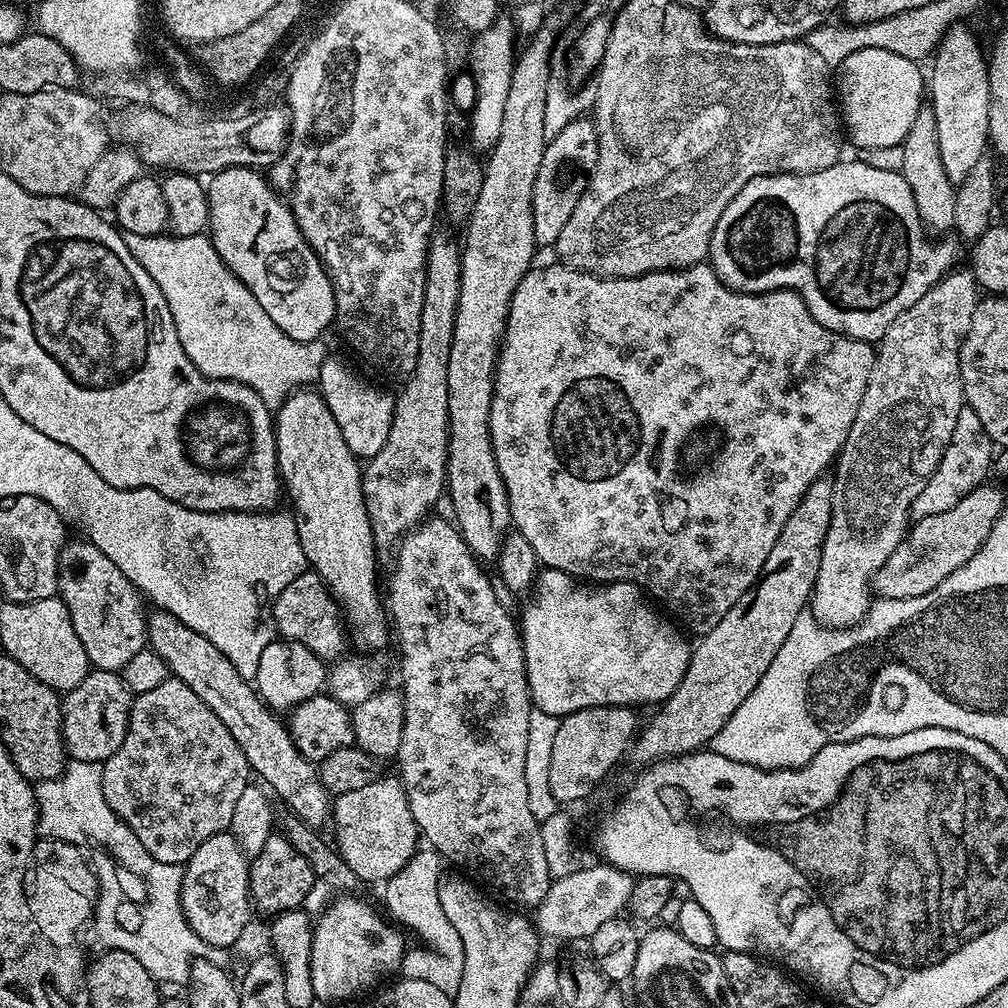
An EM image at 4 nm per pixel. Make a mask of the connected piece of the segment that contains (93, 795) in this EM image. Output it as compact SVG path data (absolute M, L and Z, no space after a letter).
M72 760L57 780L39 781L35 790L36 809L40 815L39 835L44 838L62 839L63 842L72 843L90 854L90 863L95 869L99 884L94 913L96 936L101 944L99 947L134 954L134 958L138 958L138 962L142 962L142 966L146 966L148 973L158 982L169 980L172 984L187 985L192 975L192 962L205 955L206 945L186 922L180 905L180 887L184 877L181 865L158 862L158 858L154 858L150 850L146 850L146 846L138 842L134 830L123 824L118 814L110 810L110 806L106 806L106 798L102 794L100 764Z

